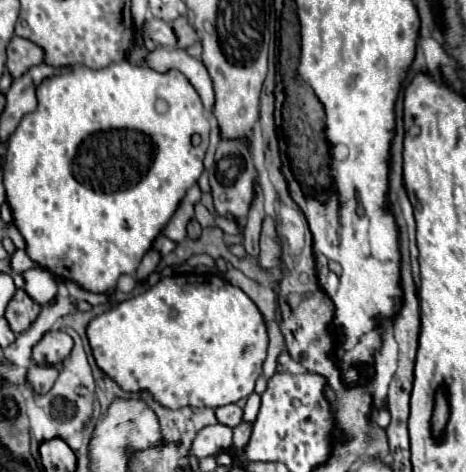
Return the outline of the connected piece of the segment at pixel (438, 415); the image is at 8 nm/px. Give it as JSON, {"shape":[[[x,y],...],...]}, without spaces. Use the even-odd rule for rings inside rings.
{"shape":[[[439,391],[437,401],[435,401],[435,411],[433,411],[433,433],[441,433],[441,429],[445,429],[447,417],[449,417],[447,399],[445,399],[443,391]]]}

